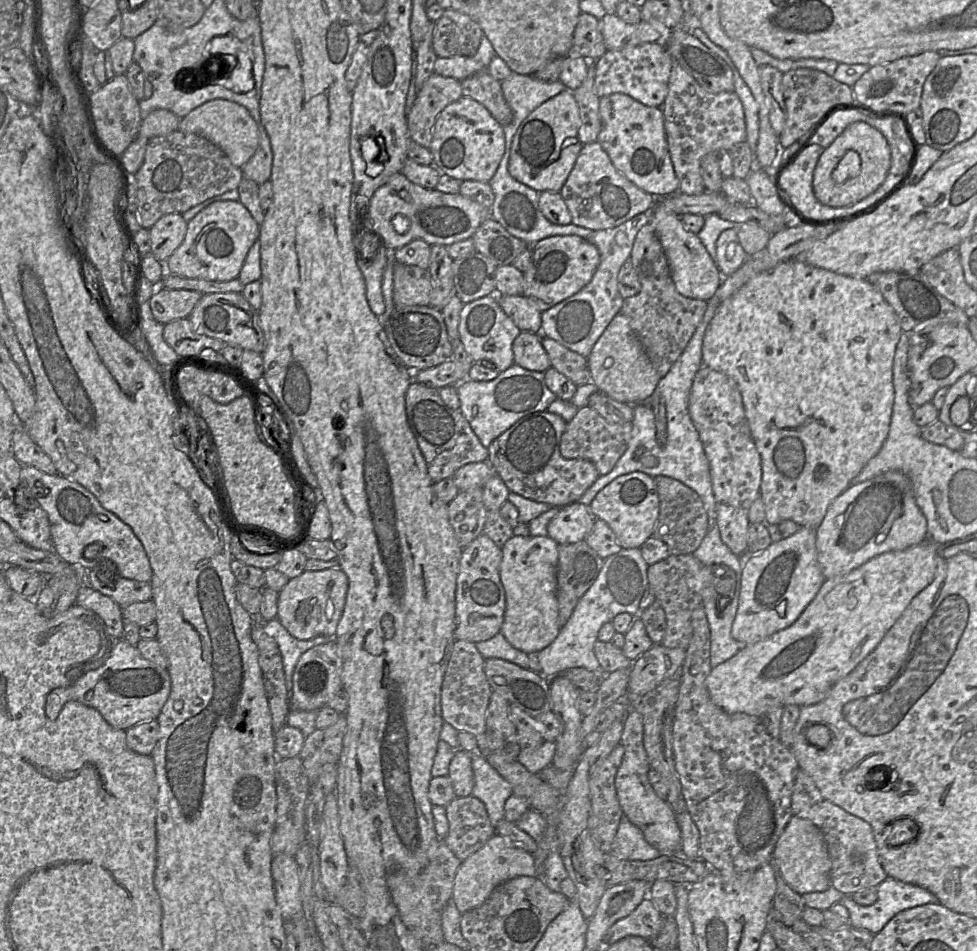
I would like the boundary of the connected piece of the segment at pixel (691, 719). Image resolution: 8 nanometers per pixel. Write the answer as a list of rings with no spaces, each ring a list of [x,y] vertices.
[[[703,606],[692,614],[693,634],[679,671],[681,681],[673,710],[672,744],[686,809],[699,831],[700,859],[718,872],[754,871],[770,863],[775,845],[792,818],[792,793],[799,765],[791,748],[772,737],[763,719],[745,713],[729,714],[710,698],[706,678],[710,665],[710,629]]]

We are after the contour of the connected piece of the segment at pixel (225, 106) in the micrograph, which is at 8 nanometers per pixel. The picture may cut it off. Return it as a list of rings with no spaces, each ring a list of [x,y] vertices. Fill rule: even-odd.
[[[221,98],[207,101],[182,117],[179,130],[208,139],[218,146],[237,167],[243,167],[249,161],[259,144],[259,126],[248,109],[236,102]]]

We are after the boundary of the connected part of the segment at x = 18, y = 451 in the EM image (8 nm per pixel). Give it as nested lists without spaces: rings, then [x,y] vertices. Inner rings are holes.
[[[17,427],[12,437],[12,455],[23,466],[32,466],[49,475],[57,471],[42,449],[30,438],[21,427]]]

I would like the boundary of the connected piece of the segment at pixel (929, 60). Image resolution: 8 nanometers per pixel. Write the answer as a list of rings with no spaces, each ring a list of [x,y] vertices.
[[[926,51],[870,67],[852,87],[854,103],[862,103],[874,110],[889,109],[904,114],[920,109],[924,82],[939,59],[939,52]]]

